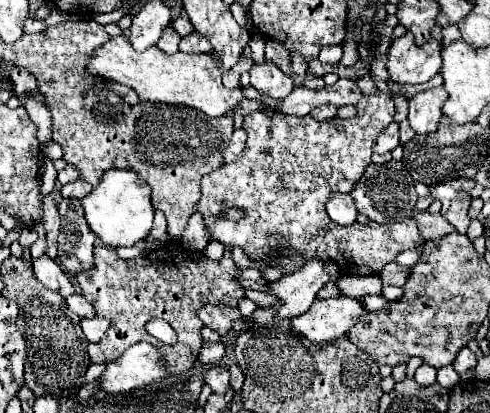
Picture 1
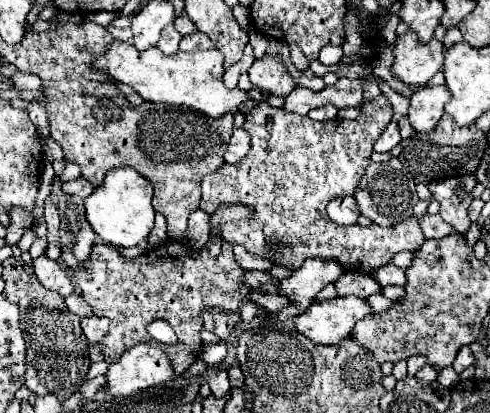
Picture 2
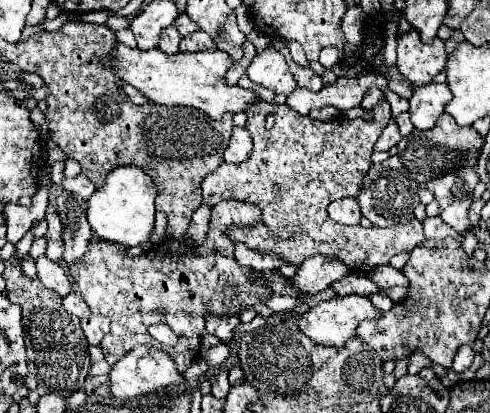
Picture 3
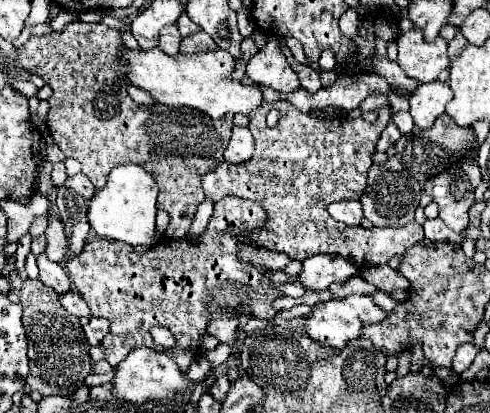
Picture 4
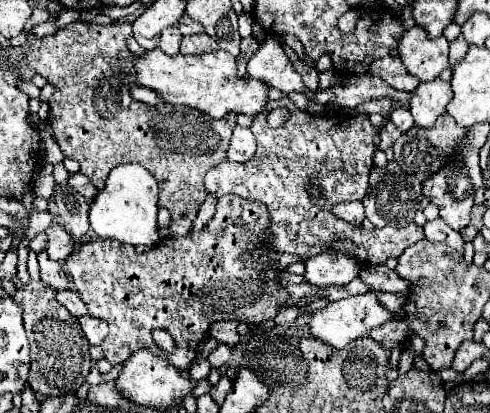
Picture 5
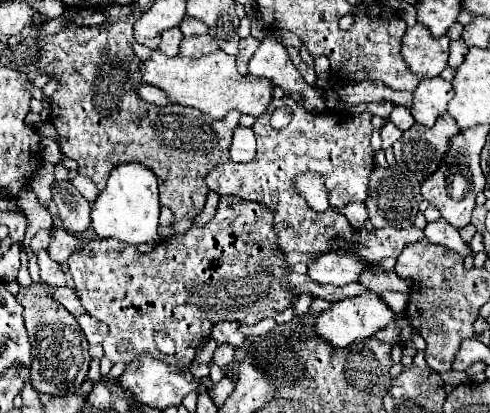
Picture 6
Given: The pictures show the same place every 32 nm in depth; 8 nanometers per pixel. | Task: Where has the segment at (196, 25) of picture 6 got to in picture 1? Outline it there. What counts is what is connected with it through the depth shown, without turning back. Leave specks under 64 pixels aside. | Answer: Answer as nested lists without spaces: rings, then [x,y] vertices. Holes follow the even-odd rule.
[[[182,10],[182,14],[172,22],[172,26],[174,26],[174,30],[176,30],[180,36],[188,36],[188,34],[194,32],[194,26],[192,26],[192,22],[188,20],[188,16],[186,16],[184,10]]]

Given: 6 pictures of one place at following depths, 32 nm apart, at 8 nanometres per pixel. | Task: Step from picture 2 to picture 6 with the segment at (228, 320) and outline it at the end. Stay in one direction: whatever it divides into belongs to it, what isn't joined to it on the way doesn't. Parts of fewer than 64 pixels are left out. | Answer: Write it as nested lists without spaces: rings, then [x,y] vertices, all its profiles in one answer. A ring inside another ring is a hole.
[[[224,322],[224,324],[216,324],[216,328],[212,328],[212,338],[218,344],[232,344],[236,348],[244,346],[246,336],[240,330],[238,322]]]

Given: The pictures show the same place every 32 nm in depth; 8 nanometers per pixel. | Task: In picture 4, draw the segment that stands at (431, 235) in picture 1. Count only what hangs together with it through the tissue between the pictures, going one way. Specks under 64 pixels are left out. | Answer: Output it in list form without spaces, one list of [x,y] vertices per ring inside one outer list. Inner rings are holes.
[[[440,218],[426,220],[422,228],[424,228],[426,238],[432,240],[432,242],[448,242],[448,244],[452,244],[452,246],[456,246],[456,248],[462,246],[462,240],[464,240],[464,238],[462,238],[460,234],[456,234],[452,228],[448,228]]]

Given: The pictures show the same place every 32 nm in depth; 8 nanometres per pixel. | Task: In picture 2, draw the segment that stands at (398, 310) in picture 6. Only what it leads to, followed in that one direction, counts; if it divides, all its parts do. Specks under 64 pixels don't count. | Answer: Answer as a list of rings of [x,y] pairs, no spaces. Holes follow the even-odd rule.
[[[382,292],[380,294],[374,294],[374,296],[368,296],[366,300],[370,302],[370,306],[372,306],[374,312],[382,312],[382,310],[386,310],[386,308],[392,306],[392,300],[388,300]]]

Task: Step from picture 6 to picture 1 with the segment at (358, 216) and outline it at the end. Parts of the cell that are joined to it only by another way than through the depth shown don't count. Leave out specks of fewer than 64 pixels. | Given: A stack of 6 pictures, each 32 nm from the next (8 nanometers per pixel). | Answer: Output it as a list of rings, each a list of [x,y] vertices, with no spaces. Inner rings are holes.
[[[336,194],[336,196],[332,196],[332,200],[328,200],[326,212],[328,212],[328,216],[336,224],[342,224],[342,226],[354,224],[356,216],[358,216],[356,204],[354,204],[354,200],[352,200],[350,194]]]

